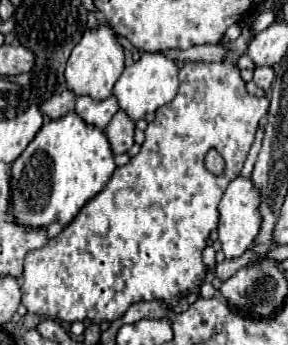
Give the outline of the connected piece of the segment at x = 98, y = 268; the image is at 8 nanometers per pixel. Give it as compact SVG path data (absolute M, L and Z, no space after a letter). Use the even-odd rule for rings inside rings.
M245 27L237 41L223 43L229 49L225 61L211 65L185 63L179 71L177 95L171 103L155 111L155 121L145 129L141 151L127 165L113 171L107 187L81 209L71 225L45 247L35 249L25 257L21 303L27 311L65 323L83 319L103 323L123 317L127 307L139 301L159 299L173 307L173 303L203 283L207 267L201 261L201 253L211 229L217 229L219 223L219 197L223 197L223 189L241 173L259 119L269 109L267 97L253 97L247 93L245 81L235 67L237 57L245 53L249 41L251 29ZM209 149L217 149L225 159L221 175L213 175L205 169L205 155Z

